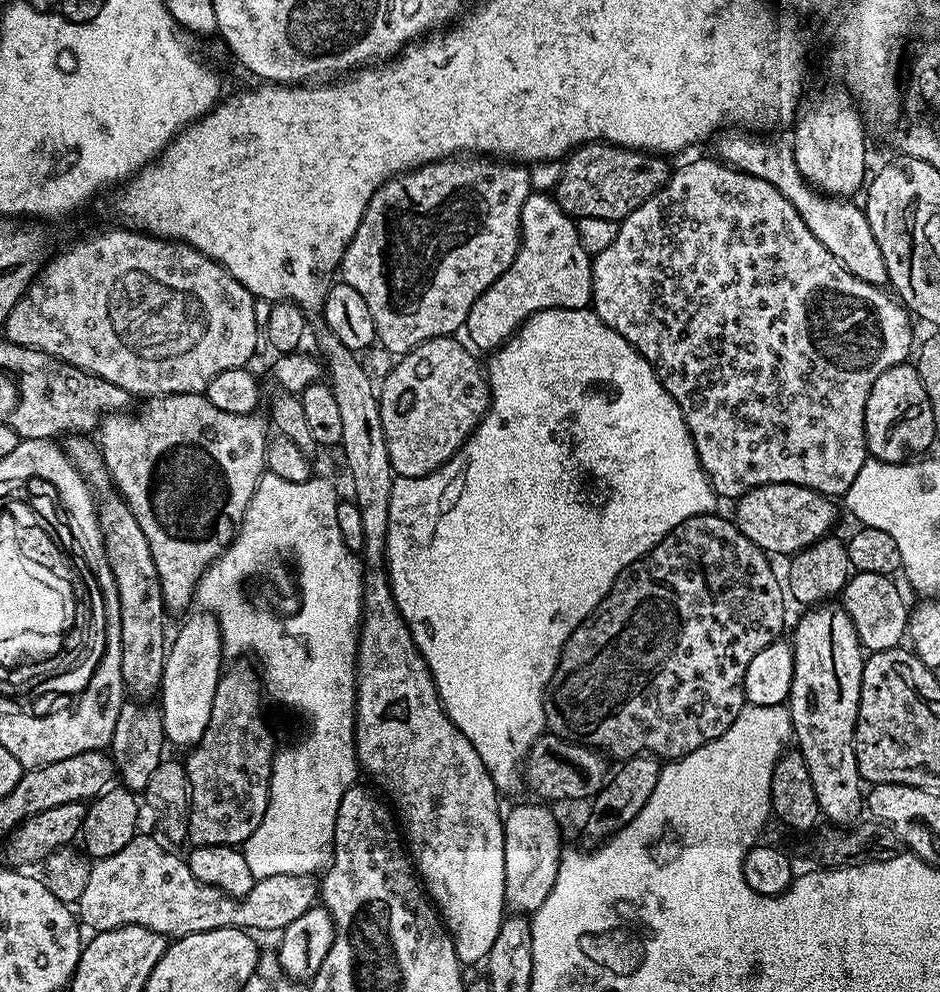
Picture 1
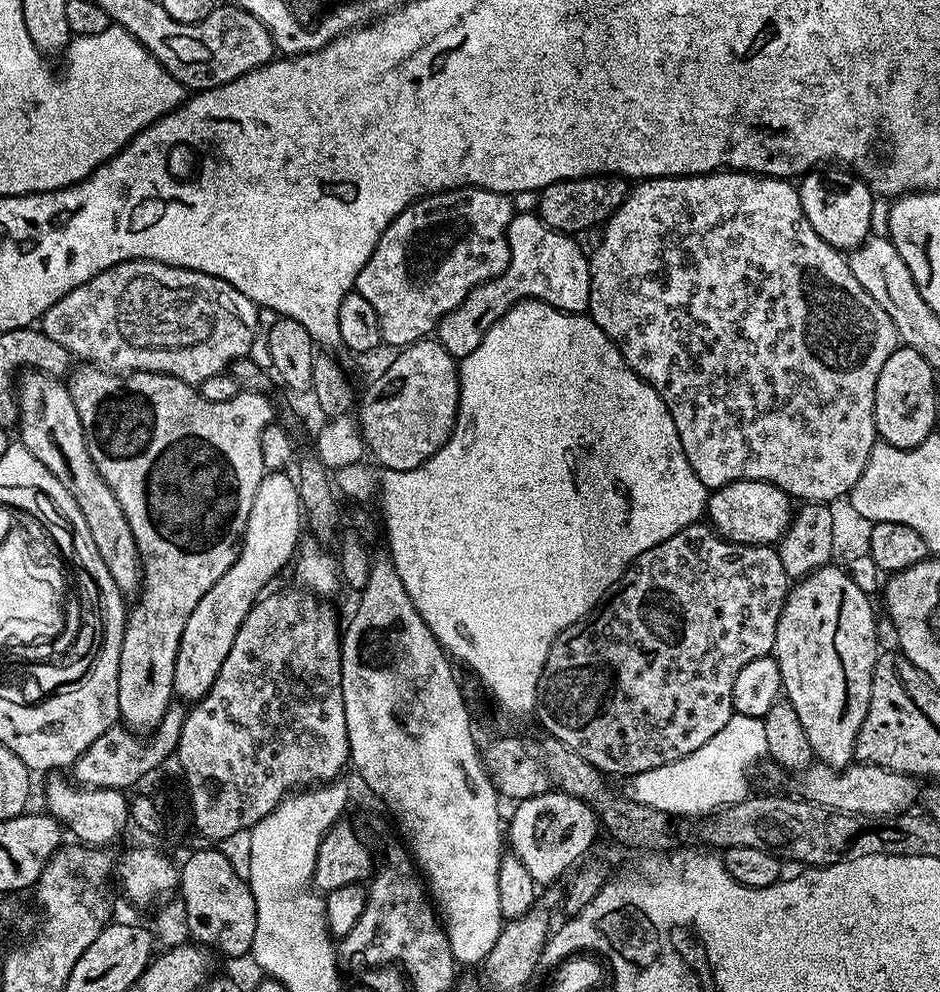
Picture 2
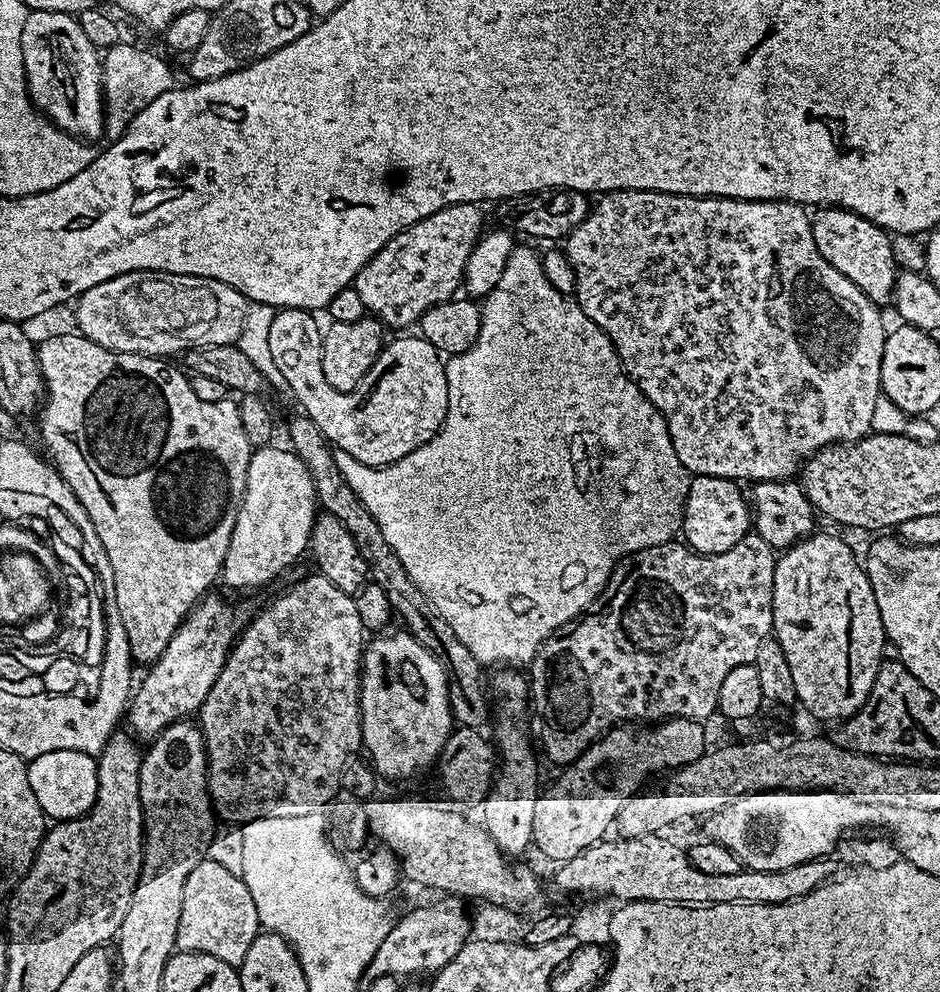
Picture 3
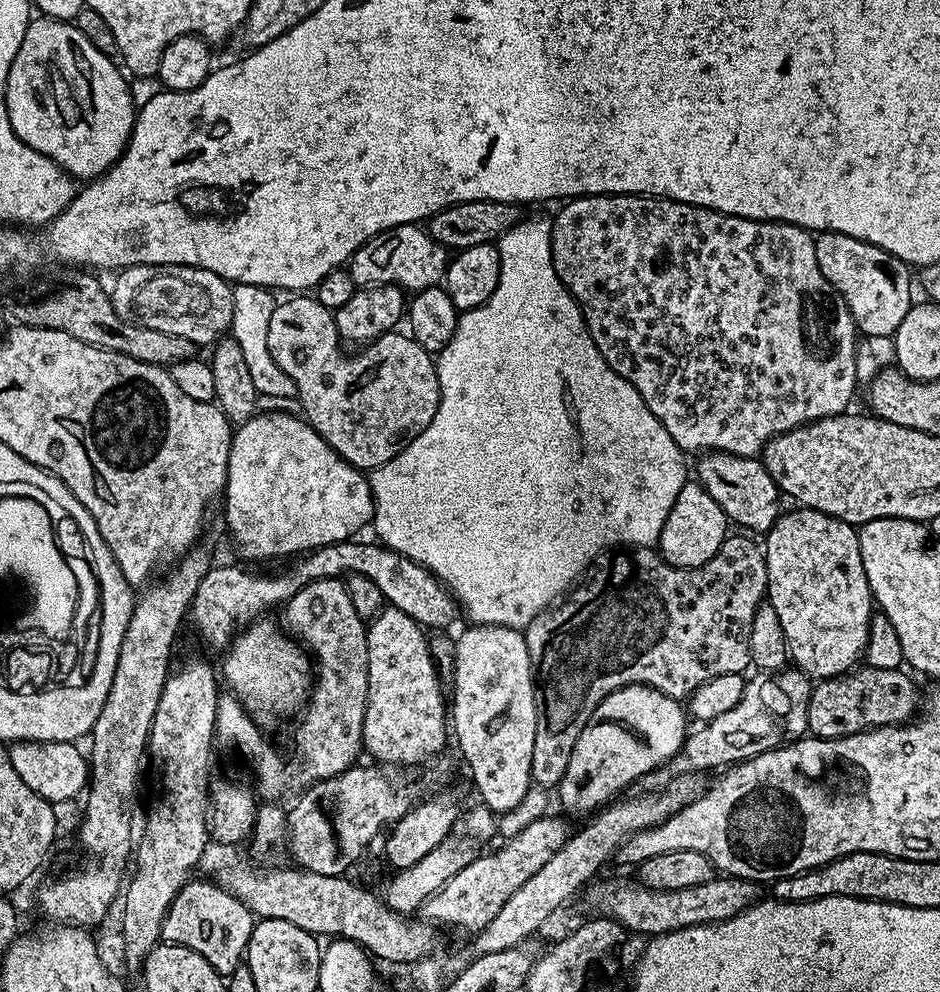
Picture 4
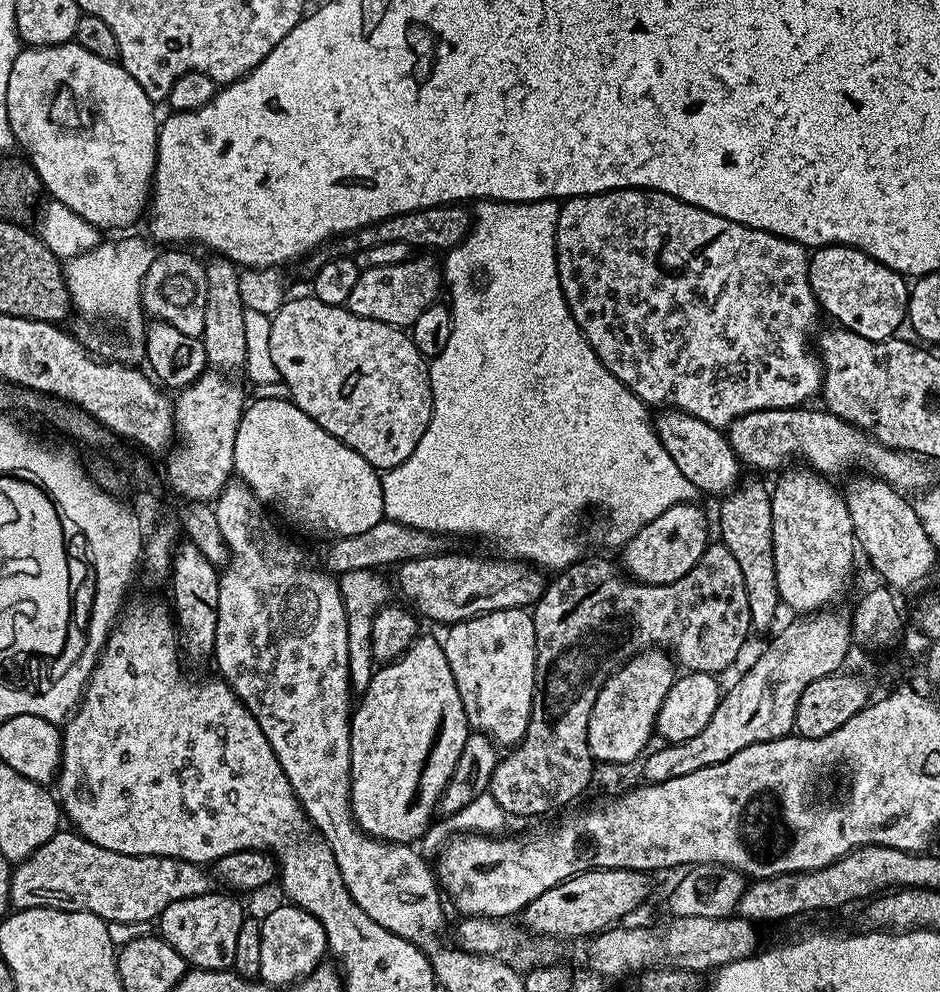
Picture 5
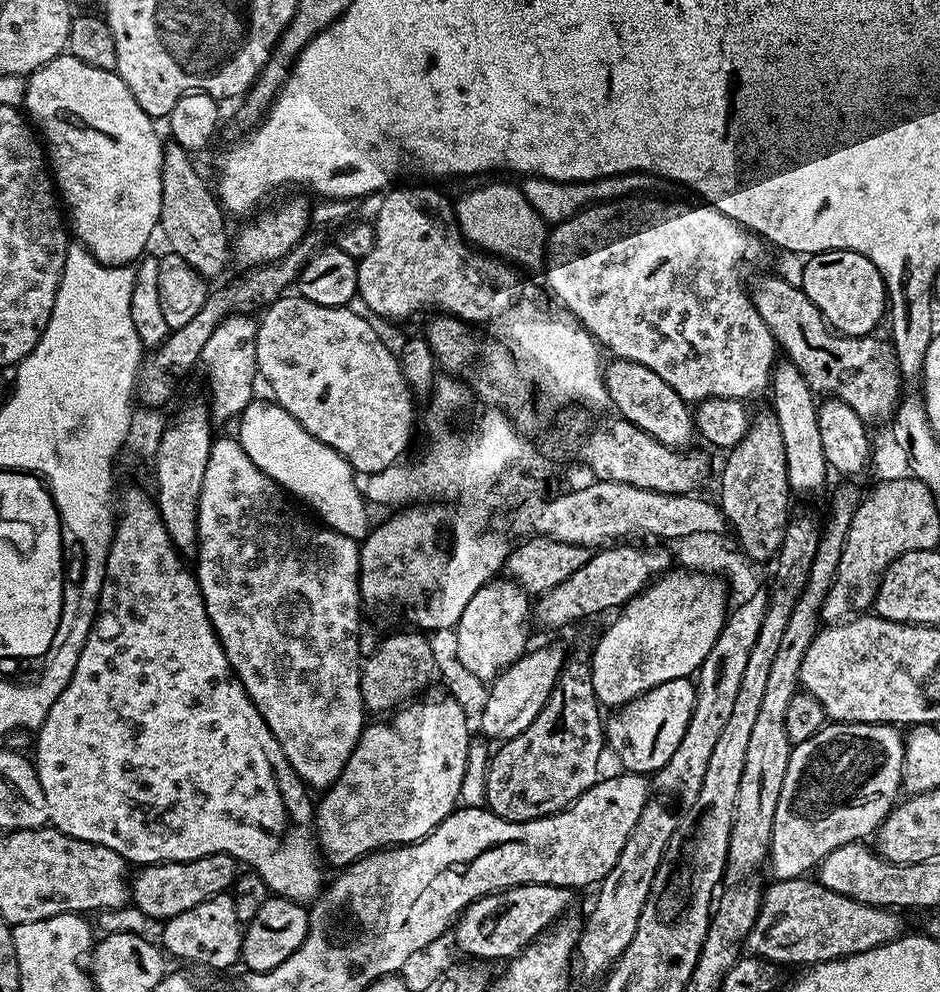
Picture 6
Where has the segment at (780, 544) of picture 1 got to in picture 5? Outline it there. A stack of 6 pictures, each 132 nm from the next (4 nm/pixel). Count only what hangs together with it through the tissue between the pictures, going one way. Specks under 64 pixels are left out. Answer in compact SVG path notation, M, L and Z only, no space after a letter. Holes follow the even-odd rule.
M696 502L675 504L654 518L654 522L642 526L642 530L638 530L638 534L634 534L634 538L623 545L623 571L631 579L641 580L643 584L669 584L690 574L710 543L708 516L698 505Z

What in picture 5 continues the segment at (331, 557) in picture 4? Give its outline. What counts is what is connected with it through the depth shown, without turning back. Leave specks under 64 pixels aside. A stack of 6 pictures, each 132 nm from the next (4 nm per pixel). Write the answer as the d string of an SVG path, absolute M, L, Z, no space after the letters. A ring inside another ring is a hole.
M449 550L441 556L407 560L395 569L396 584L401 594L409 600L407 603L421 617L424 615L426 619L443 626L451 626L494 610L527 609L535 605L546 587L545 573L523 560L499 559L459 556L455 550Z

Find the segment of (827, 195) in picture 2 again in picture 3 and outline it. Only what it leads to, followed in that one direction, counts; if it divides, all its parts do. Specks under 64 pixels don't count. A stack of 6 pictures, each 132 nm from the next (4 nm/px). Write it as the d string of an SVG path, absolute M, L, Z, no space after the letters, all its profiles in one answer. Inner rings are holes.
M824 206L820 212L811 217L814 246L818 246L818 254L838 270L838 274L846 274L866 298L870 298L877 306L884 306L888 299L893 299L898 288L898 267L892 257L892 236L883 228L862 218L857 212L839 206Z

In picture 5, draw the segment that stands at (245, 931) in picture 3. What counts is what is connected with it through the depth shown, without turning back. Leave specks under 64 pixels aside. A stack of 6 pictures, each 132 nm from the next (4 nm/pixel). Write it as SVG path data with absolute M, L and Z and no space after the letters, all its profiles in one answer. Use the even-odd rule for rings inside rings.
M209 890L201 896L170 902L158 918L159 935L196 970L219 972L232 968L234 945L238 943L238 930L242 930L246 915L246 909L236 901L239 899L235 895L216 891Z

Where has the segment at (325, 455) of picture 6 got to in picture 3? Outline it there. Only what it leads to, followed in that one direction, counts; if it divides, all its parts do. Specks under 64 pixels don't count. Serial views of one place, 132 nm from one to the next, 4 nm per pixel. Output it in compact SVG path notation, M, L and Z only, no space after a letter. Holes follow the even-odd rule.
M279 446L260 447L253 451L250 458L250 464L246 470L246 488L244 490L244 497L240 503L238 510L238 518L234 522L234 532L230 534L230 546L226 550L226 558L224 559L224 567L222 569L222 580L225 580L232 588L260 588L263 584L268 583L279 574L283 568L288 568L300 555L307 553L310 548L310 541L312 539L312 527L318 515L318 501L316 499L316 491L314 490L314 482L310 478L310 470L306 470L306 466L301 460L295 456L287 448Z

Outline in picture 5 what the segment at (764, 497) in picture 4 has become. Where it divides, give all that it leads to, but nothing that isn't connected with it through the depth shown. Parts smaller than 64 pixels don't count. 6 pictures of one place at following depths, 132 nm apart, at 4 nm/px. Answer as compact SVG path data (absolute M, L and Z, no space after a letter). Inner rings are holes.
M668 408L661 412L664 413L654 420L658 438L662 446L666 446L666 454L674 458L678 470L682 470L682 474L686 474L686 478L694 482L697 493L709 492L710 495L719 497L721 494L731 492L741 479L742 465L736 459L727 435L721 429L680 412L677 408Z

